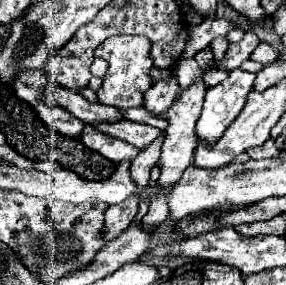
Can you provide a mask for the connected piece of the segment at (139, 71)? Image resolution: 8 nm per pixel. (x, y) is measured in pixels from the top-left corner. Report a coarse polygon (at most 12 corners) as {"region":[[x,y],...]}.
{"region":[[117,35],[95,58],[109,62],[101,104],[143,106],[153,86],[151,42]]}

